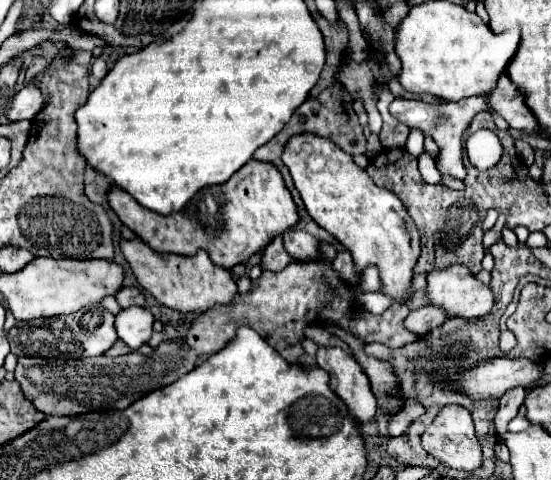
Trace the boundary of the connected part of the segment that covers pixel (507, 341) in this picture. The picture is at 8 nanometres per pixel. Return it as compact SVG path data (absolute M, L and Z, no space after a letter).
M507 307L499 321L501 330L499 346L502 352L510 352L510 350L514 350L514 348L516 348L516 337L508 330L506 325L508 317L510 317L515 310L516 307Z

